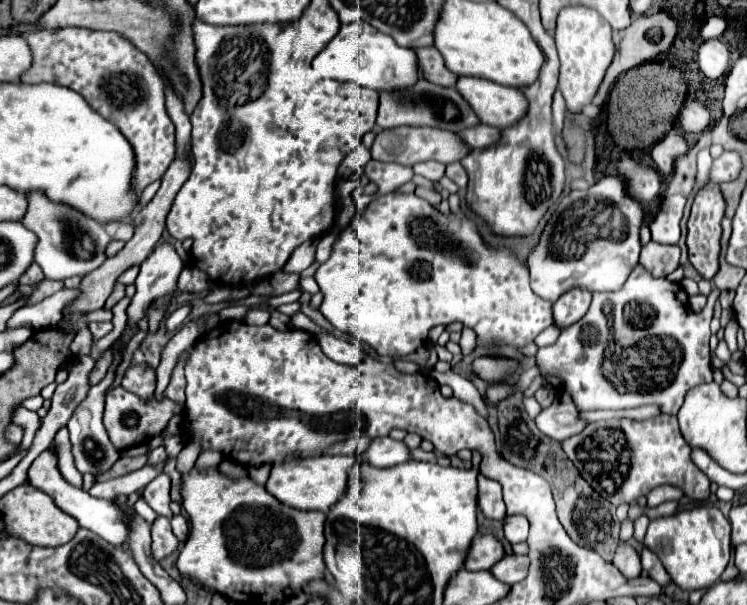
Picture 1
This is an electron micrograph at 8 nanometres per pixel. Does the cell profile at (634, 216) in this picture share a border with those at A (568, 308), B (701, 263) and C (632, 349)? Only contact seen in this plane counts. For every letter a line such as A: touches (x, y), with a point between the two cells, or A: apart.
A: touches (573, 287)
B: apart
C: touches (621, 286)

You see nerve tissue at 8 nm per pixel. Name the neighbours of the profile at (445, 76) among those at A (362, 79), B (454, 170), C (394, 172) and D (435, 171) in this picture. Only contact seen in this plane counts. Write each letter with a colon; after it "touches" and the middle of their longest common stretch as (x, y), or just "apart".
A: touches (418, 63)
B: apart
C: apart
D: apart

